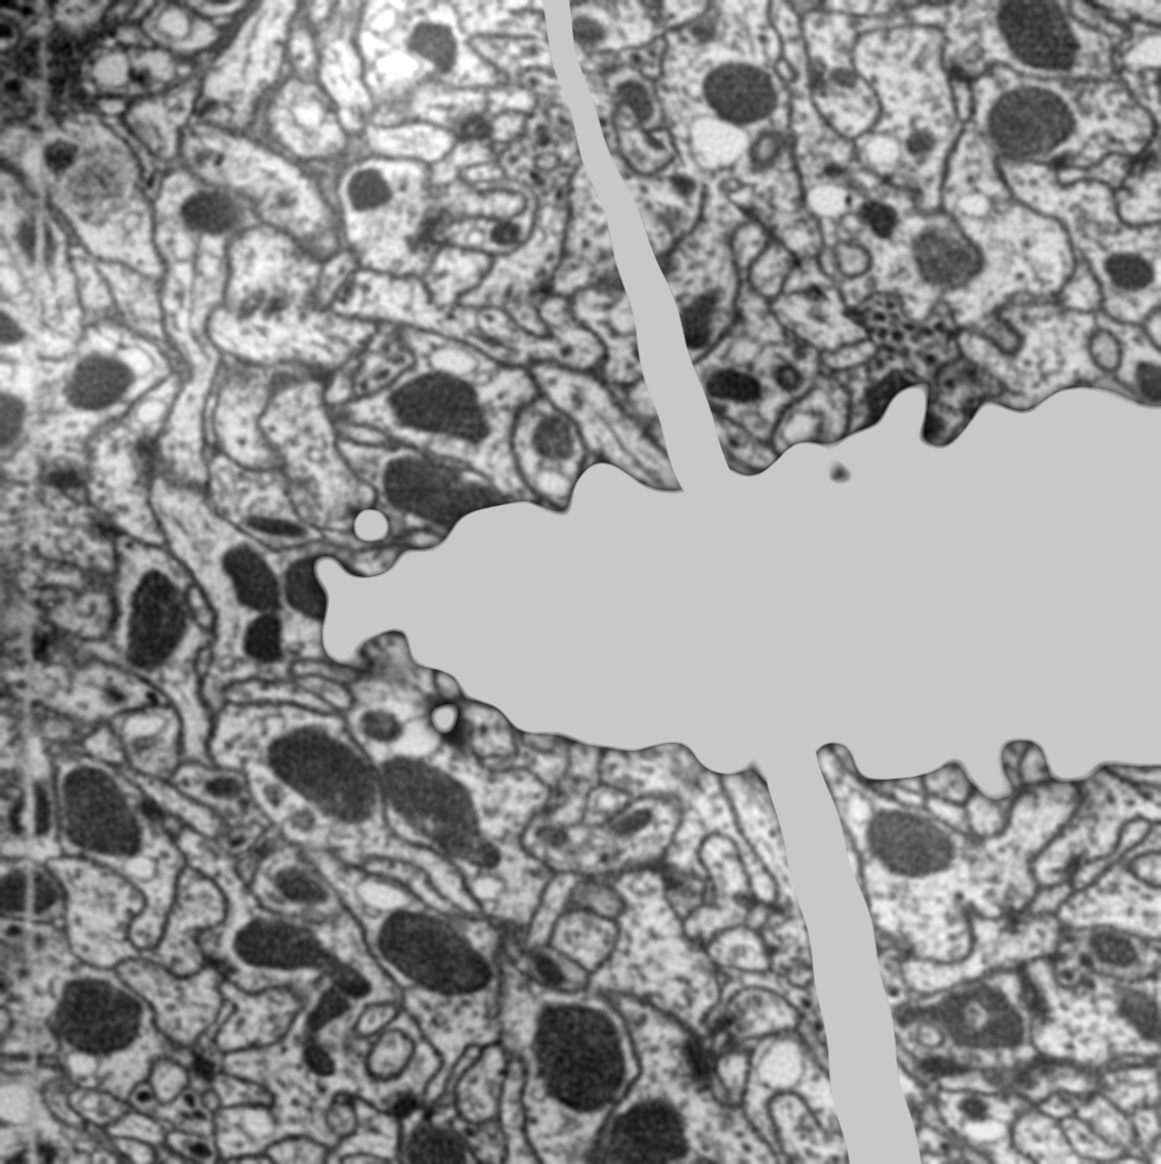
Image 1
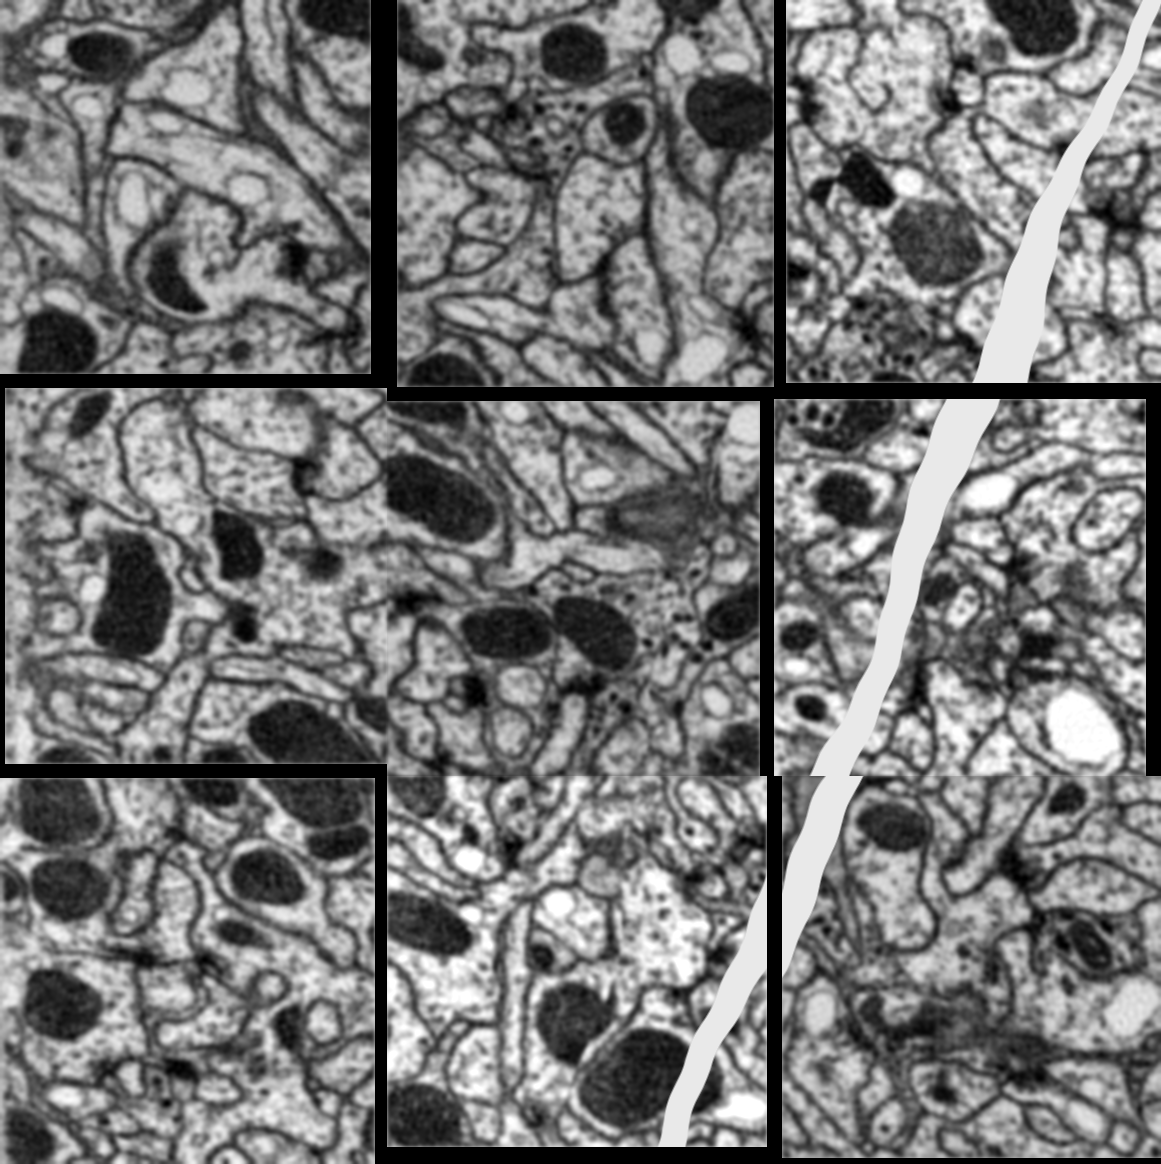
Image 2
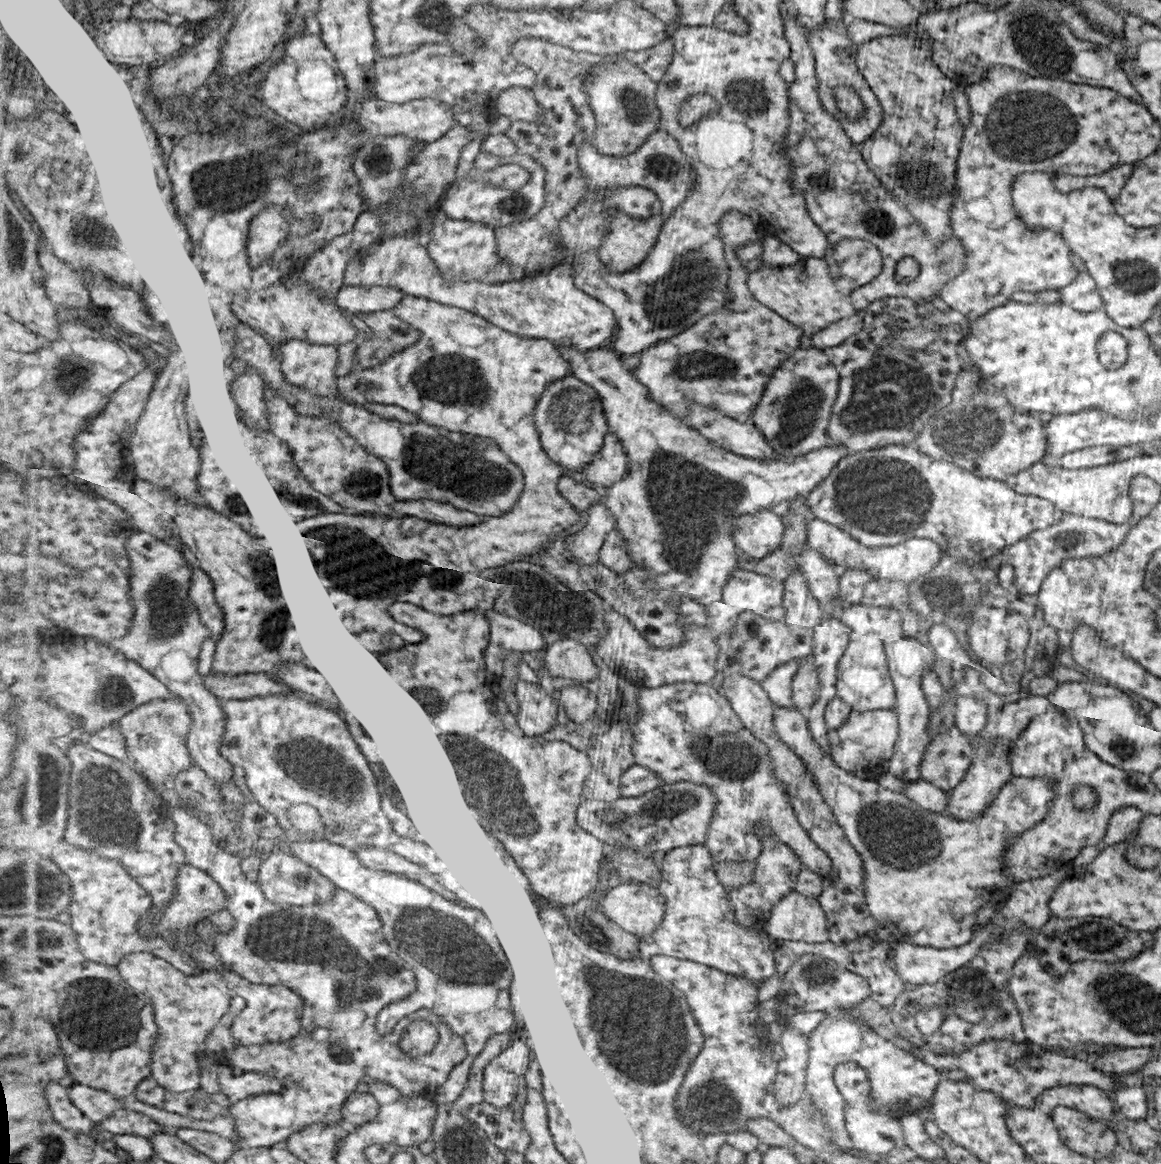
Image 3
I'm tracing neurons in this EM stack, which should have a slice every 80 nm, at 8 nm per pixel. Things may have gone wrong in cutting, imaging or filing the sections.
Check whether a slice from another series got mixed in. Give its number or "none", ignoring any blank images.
none

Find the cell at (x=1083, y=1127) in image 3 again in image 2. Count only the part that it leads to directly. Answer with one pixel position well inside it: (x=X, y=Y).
(x=1043, y=1120)

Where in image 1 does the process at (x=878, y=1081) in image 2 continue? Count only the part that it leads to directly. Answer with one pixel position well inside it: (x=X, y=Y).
(x=822, y=1157)

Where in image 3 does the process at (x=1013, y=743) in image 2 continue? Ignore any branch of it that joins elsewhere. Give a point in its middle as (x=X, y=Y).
(x=1053, y=748)

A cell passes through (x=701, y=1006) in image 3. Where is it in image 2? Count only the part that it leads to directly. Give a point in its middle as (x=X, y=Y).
(x=660, y=1066)

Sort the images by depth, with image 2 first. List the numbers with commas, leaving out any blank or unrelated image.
2, 1, 3

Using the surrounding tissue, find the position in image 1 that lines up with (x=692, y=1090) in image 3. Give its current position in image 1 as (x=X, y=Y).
(x=630, y=1122)

